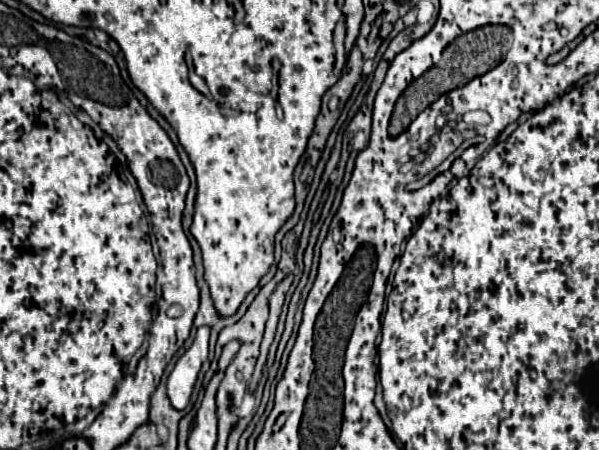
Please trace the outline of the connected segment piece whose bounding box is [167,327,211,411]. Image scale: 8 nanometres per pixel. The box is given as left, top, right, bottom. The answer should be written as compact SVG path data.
M211 327L197 329L197 337L195 337L193 345L185 351L185 355L177 361L173 373L169 375L167 395L169 395L171 407L177 411L183 411L189 405L197 375L209 353L210 333Z

